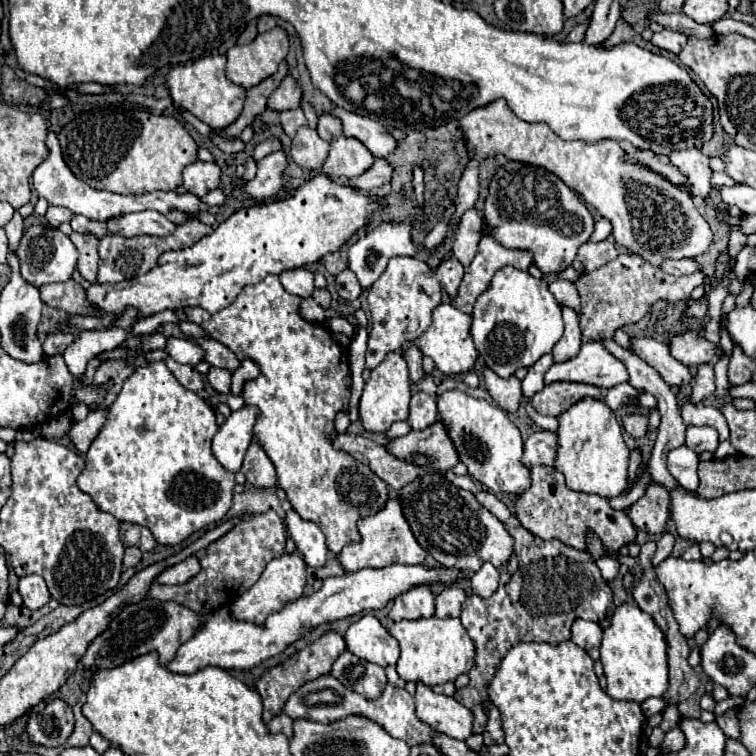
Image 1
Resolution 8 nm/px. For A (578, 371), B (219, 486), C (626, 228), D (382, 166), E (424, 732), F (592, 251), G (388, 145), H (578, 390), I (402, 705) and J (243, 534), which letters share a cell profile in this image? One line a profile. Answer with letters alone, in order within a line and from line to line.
A
B
C
D
E I
F
G
H
J

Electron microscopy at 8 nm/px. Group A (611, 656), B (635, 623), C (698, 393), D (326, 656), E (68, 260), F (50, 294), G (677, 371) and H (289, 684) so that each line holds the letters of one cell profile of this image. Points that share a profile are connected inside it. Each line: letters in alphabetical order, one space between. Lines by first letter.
A B
C
D H
E
F
G

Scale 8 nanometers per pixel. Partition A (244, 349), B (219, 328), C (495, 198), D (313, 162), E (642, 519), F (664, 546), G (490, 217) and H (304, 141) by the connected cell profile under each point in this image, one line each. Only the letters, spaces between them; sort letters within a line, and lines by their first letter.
A B
C G
D H
E
F

